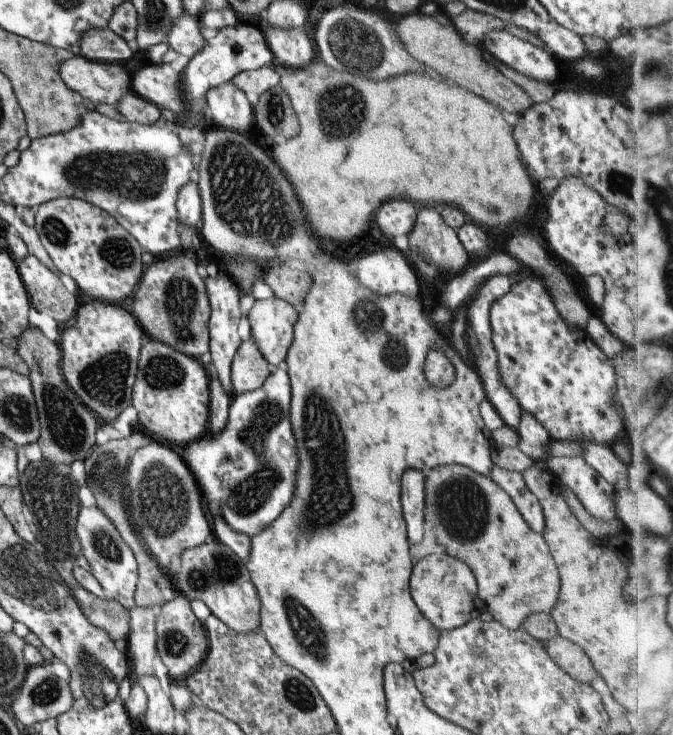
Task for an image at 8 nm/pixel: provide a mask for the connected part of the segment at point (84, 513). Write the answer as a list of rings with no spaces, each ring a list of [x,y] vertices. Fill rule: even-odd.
[[[81,506],[75,528],[79,538],[79,551],[91,566],[90,571],[102,585],[108,600],[121,608],[132,609],[135,604],[138,569],[133,550],[122,540],[114,523],[96,506]]]

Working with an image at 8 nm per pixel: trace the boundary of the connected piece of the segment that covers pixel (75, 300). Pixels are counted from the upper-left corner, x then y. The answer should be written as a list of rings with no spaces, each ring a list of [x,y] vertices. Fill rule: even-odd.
[[[9,224],[6,227],[1,241],[17,264],[19,275],[21,276],[22,282],[25,283],[25,289],[27,290],[32,306],[41,312],[41,314],[52,316],[57,323],[65,322],[68,324],[68,321],[72,320],[77,313],[82,297],[70,292],[64,286],[60,281],[60,273],[48,268],[37,256],[27,252],[26,243],[12,225]]]

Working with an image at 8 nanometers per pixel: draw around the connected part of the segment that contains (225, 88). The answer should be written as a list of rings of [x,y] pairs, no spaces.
[[[232,81],[209,88],[206,98],[207,118],[213,127],[246,134],[255,125],[248,97]]]

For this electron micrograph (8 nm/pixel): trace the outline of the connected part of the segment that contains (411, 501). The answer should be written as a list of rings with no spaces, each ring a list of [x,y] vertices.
[[[410,468],[402,474],[401,503],[407,524],[407,536],[416,544],[422,540],[422,521],[425,518],[425,473]]]

